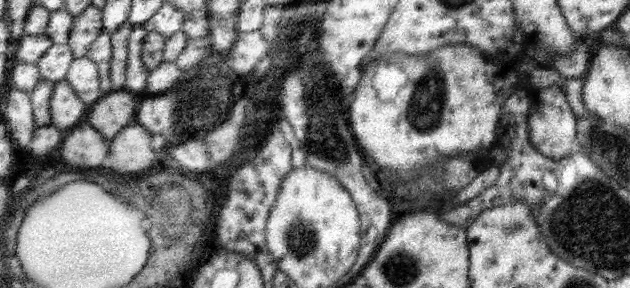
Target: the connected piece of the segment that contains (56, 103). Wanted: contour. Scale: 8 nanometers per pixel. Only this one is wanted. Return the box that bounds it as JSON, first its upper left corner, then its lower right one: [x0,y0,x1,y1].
[48,79,87,134]

